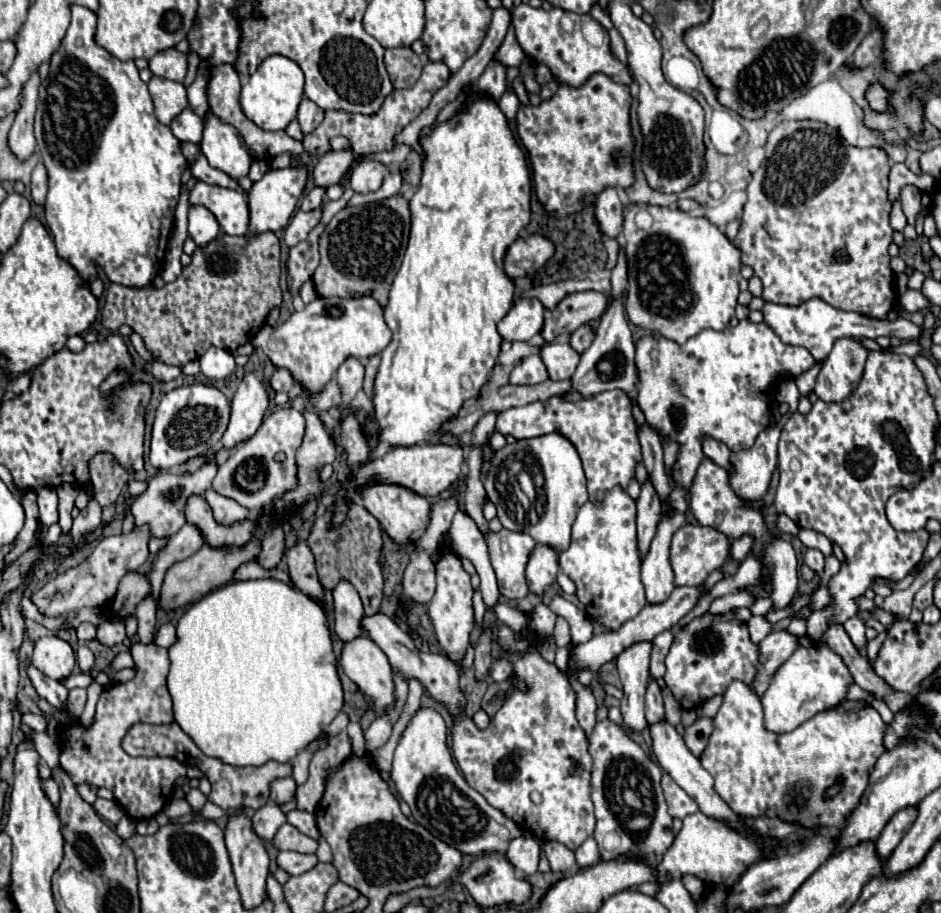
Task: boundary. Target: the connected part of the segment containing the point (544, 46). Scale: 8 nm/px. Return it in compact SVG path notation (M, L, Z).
M520 4L512 10L512 24L522 50L538 64L546 64L560 82L582 86L594 72L604 72L622 84L630 84L632 80L626 66L612 56L608 32L590 14L580 16L562 8L542 10Z

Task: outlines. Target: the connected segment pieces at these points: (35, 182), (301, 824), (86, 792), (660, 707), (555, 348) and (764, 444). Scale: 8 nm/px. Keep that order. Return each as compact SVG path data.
M38 162L38 166L32 172L32 186L30 186L30 190L32 190L34 204L42 206L44 200L46 200L46 190L48 190L48 176L46 176L46 168L44 168L42 162Z
M292 810L292 812L288 812L286 816L288 816L288 822L290 822L292 826L296 826L302 834L306 834L306 836L310 836L310 838L314 838L314 840L320 838L318 828L316 828L316 818L314 818L314 814L310 814L310 812L300 812L300 810Z
M86 783L76 785L76 789L82 799L89 804L93 804L97 796L97 787Z
M650 676L648 692L646 692L646 720L648 724L654 724L654 722L660 722L662 718L664 718L664 704L662 704L660 686L656 684L654 676Z
M558 340L544 344L540 348L540 358L544 360L552 380L564 380L574 374L580 354L566 340Z
M768 426L764 432L758 434L752 448L732 452L730 484L738 496L746 500L764 498L778 464L778 438L780 428Z

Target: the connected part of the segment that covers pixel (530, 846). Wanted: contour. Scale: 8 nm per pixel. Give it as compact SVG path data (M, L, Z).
M518 836L514 840L510 840L508 852L506 852L508 862L524 872L524 874L534 874L538 870L538 858L540 858L540 846L534 838L530 836Z

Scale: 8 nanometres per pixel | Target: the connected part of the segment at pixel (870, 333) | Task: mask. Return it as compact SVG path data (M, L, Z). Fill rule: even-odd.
M808 300L802 306L780 306L766 302L762 308L764 322L778 334L780 340L792 346L804 346L818 364L822 364L828 358L828 352L832 350L832 344L844 336L856 336L856 338L878 338L878 336L896 336L900 340L920 340L922 328L906 318L898 318L894 322L888 320L874 320L866 318L854 312L836 310L830 304L824 304L824 300Z

